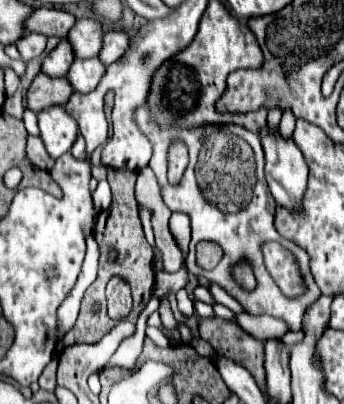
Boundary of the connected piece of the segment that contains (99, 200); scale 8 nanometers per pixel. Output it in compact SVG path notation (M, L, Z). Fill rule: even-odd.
M100 180L96 190L92 192L92 202L94 202L94 210L100 212L100 210L106 210L110 206L110 186L106 180Z

